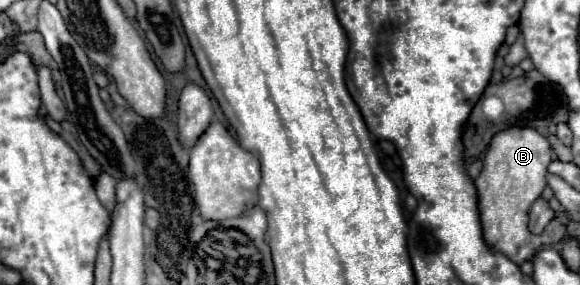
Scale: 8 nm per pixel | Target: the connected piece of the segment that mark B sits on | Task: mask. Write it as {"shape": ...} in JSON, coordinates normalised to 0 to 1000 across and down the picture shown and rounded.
{"shape":[[[876,446],[855,467],[834,551],[834,586],[817,649],[824,663],[834,846],[848,881],[869,888],[886,923],[903,923],[931,874],[934,846],[907,796],[910,733],[941,656],[941,593],[952,565],[952,516],[921,446]]]}

